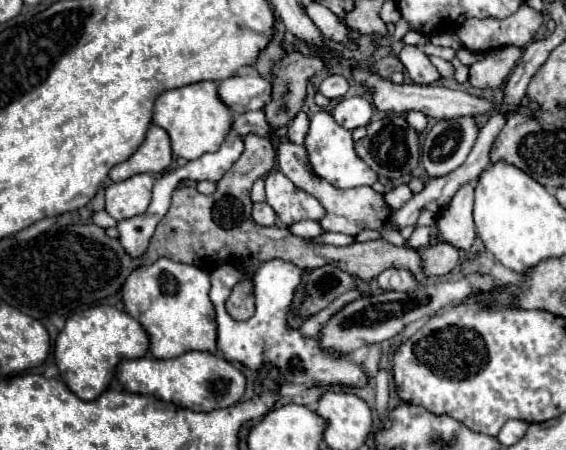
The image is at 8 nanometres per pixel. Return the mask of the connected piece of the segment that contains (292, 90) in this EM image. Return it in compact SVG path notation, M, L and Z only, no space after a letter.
M284 42L288 56L274 66L274 98L266 108L266 118L270 126L276 130L278 126L286 126L302 108L306 98L306 84L312 74L316 74L324 62L322 58L308 58L298 54L290 44Z

